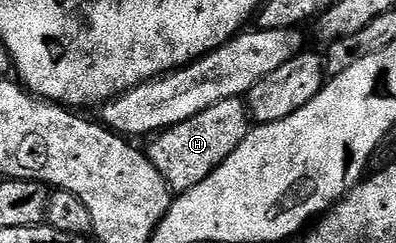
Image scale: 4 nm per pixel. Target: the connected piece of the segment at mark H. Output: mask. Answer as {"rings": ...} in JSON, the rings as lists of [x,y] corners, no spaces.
{"rings":[[[228,98],[199,112],[199,116],[191,116],[191,120],[183,120],[183,124],[160,131],[150,141],[154,142],[147,146],[147,153],[155,168],[159,168],[163,180],[167,180],[170,191],[184,192],[207,180],[207,176],[211,176],[211,172],[215,172],[215,168],[243,144],[250,129],[248,105],[241,98]]]}

